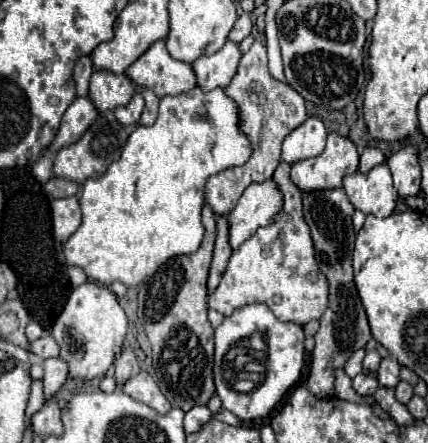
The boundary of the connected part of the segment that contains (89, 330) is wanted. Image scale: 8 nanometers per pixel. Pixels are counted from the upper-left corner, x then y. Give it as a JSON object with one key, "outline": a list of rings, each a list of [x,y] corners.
{"outline":[[[86,281],[70,293],[60,317],[52,325],[52,337],[60,345],[60,357],[68,363],[70,377],[78,379],[104,377],[122,347],[126,331],[126,313],[120,307],[114,291],[94,281]]]}

